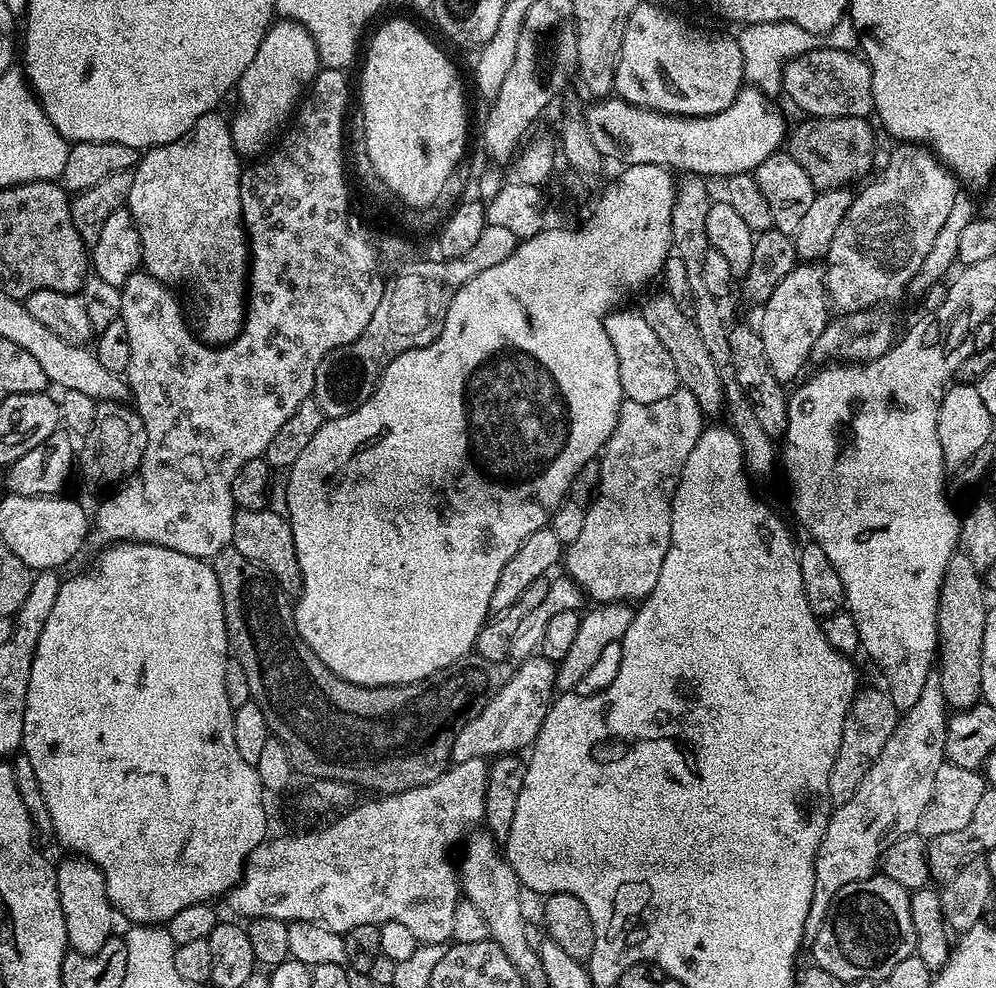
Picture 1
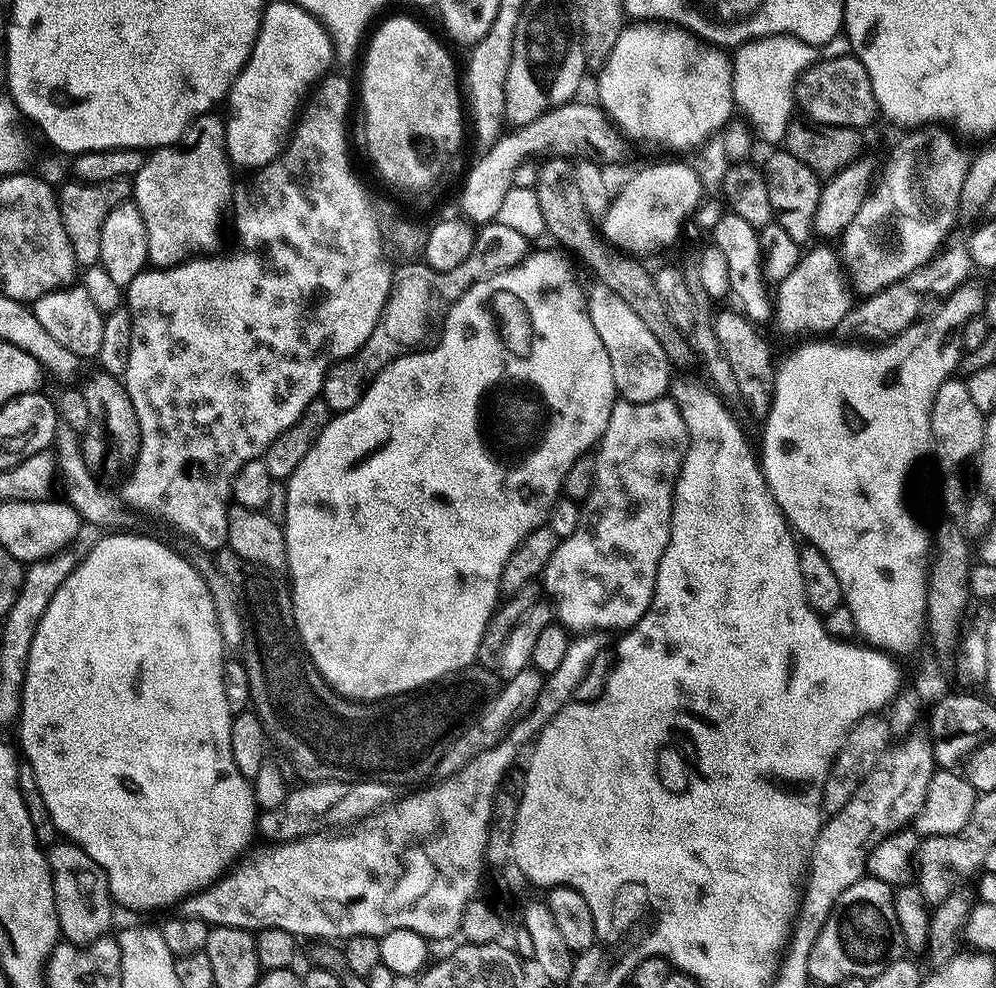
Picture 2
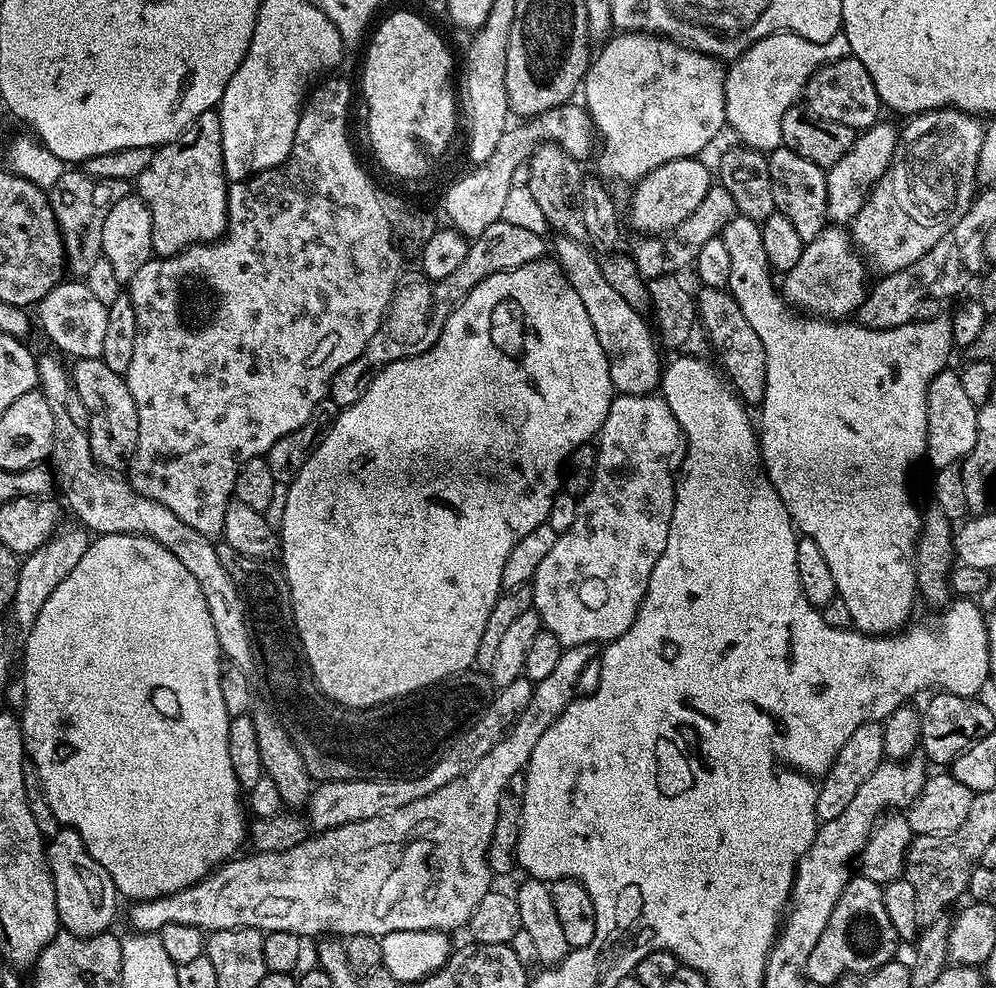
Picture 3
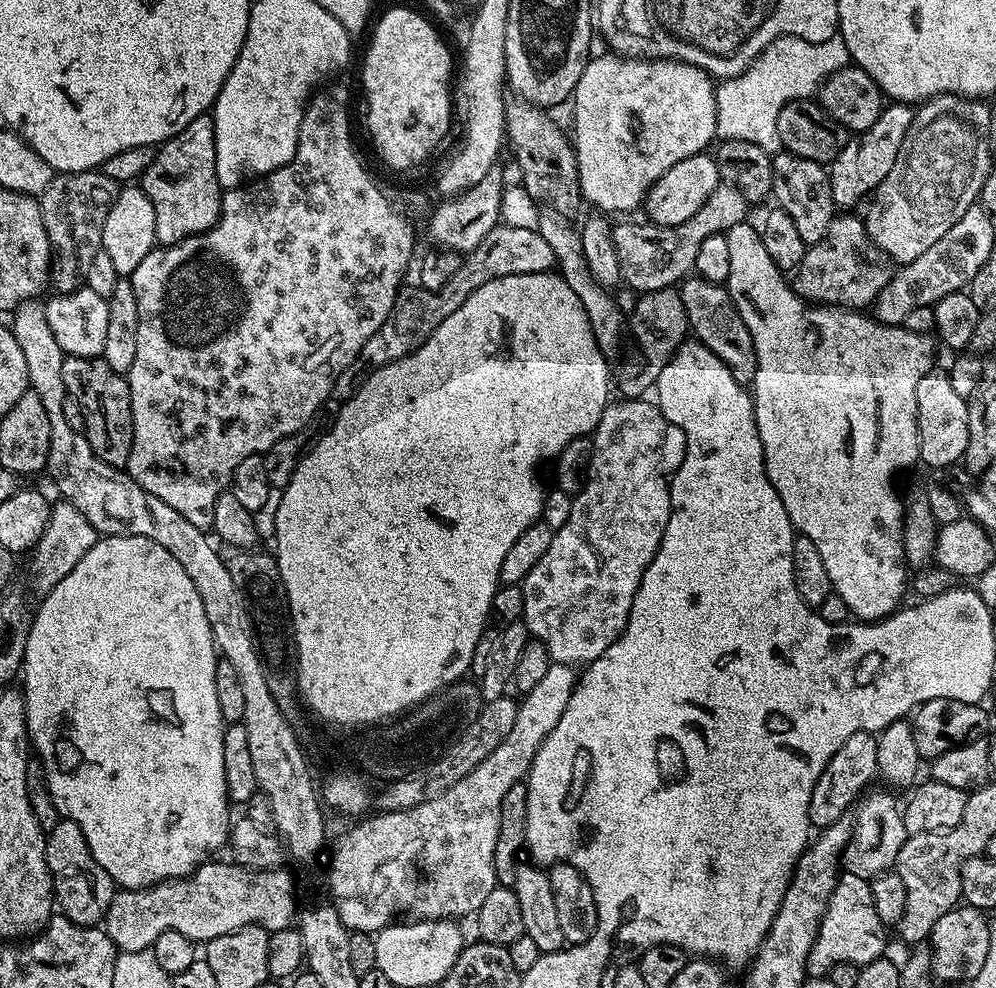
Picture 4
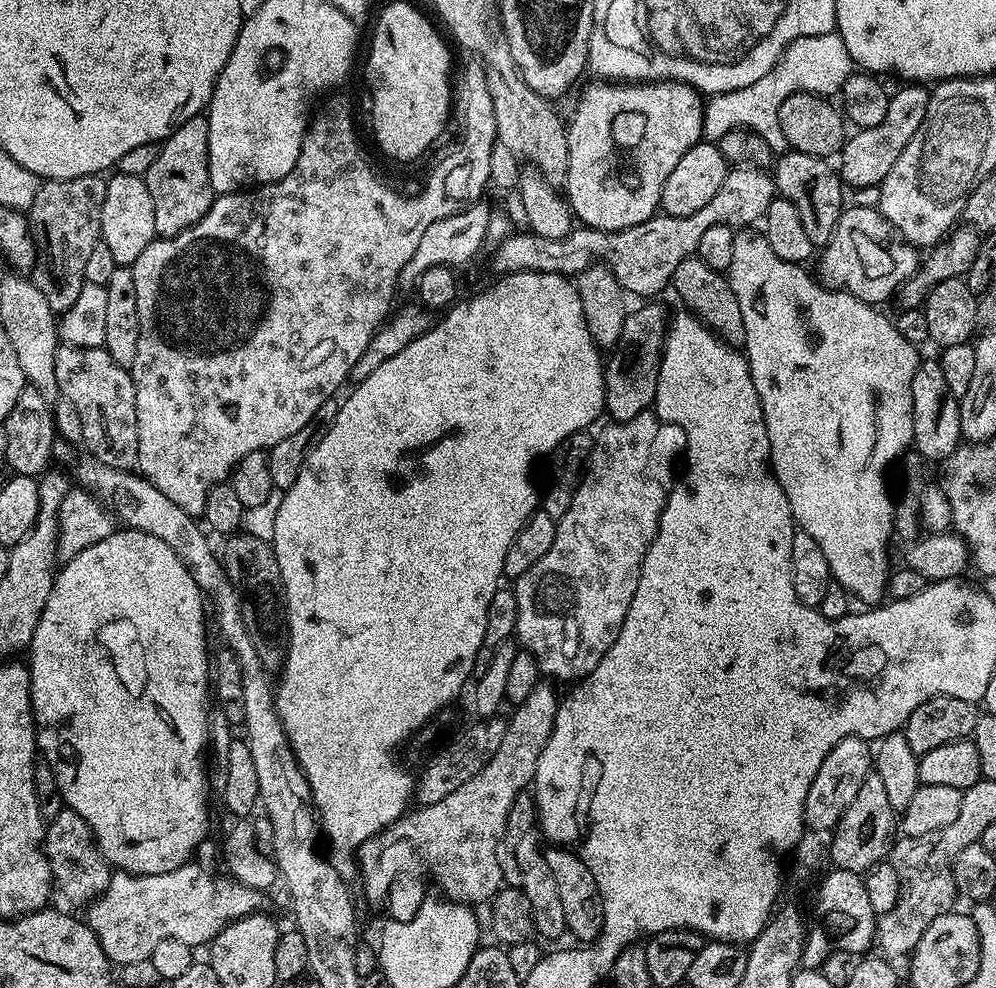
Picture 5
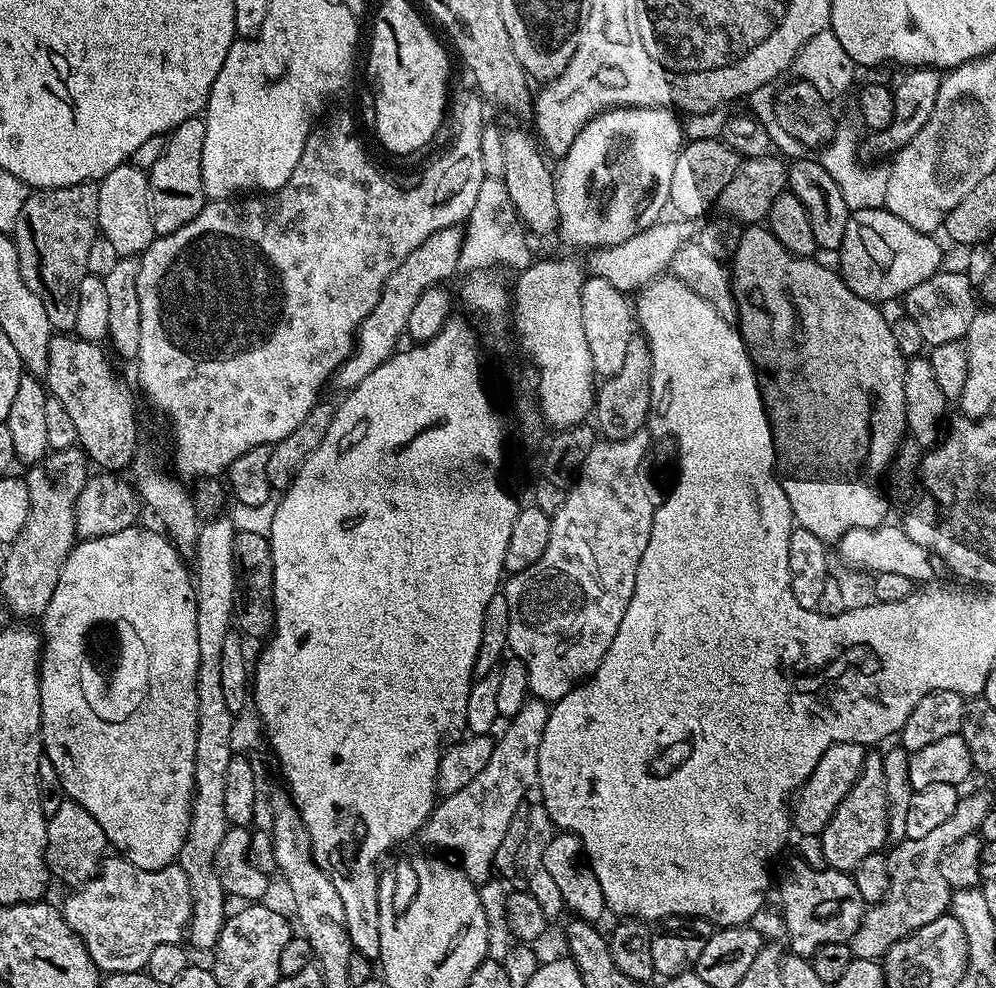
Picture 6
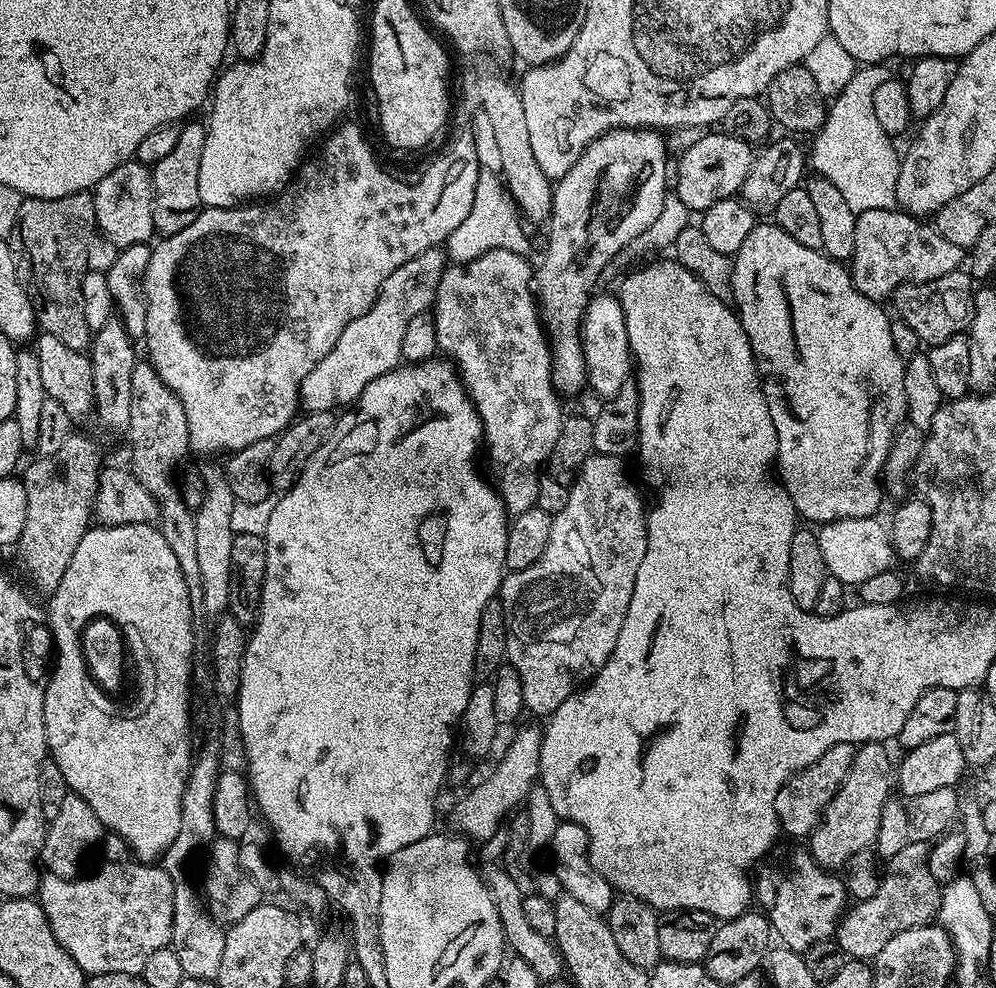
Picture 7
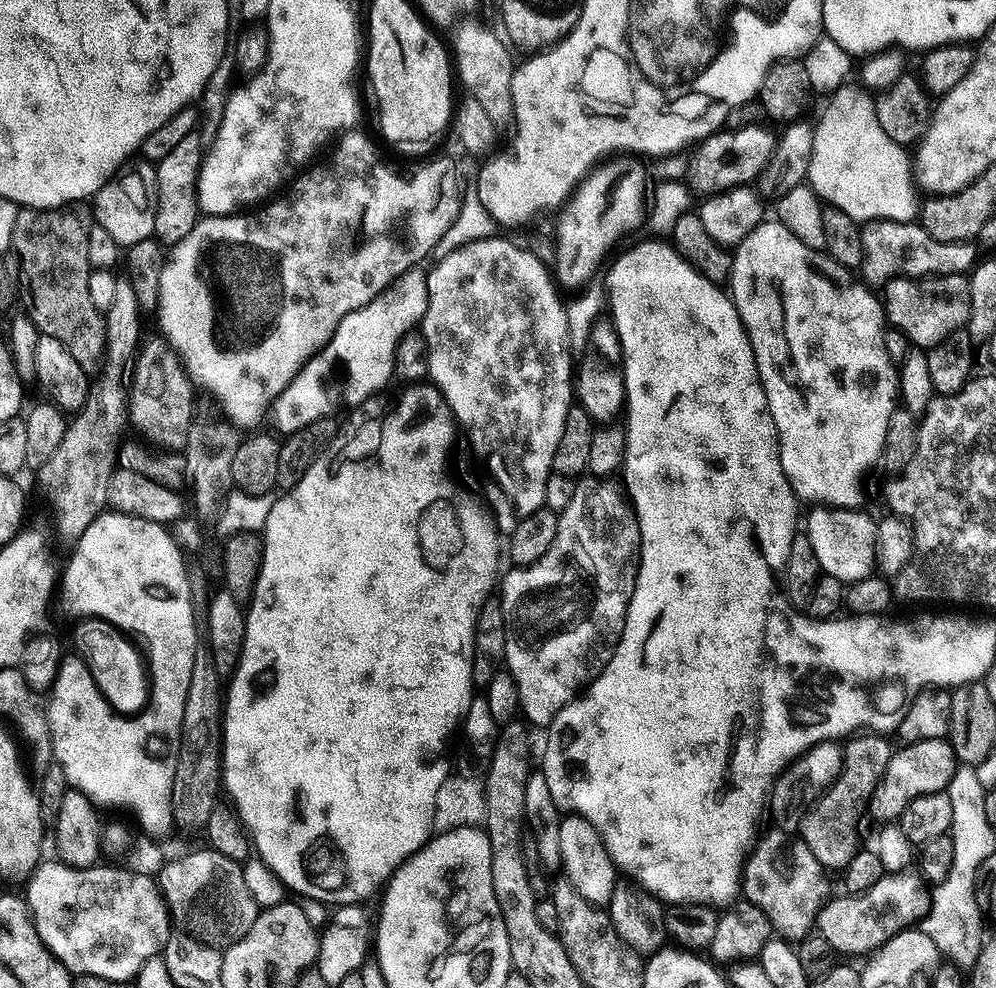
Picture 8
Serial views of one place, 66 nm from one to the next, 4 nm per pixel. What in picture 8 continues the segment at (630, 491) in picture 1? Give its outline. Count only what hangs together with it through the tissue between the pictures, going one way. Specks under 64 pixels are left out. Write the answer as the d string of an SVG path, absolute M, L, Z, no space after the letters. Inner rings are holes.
M588 474L577 479L574 498L570 498L570 506L566 506L566 510L559 513L558 534L554 534L554 543L550 546L550 550L546 550L546 554L542 554L542 558L538 558L538 562L509 567L509 572L507 569L499 581L500 605L504 611L504 625L506 626L504 664L518 686L520 712L522 716L525 716L523 719L529 725L547 726L551 724L552 719L558 714L558 710L562 710L571 700L576 699L582 690L587 689L588 685L599 676L600 671L606 666L606 662L610 662L610 658L622 638L630 598L636 589L636 575L640 569L640 523L636 517L636 509L632 507L632 501L628 499L625 489L617 481L616 484L612 478L601 478L596 474Z

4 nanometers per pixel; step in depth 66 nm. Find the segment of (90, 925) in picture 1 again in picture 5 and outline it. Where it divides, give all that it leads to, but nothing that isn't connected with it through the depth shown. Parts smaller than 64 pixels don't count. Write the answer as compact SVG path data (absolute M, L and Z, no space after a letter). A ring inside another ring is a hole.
M67 806L60 813L47 821L44 830L43 852L48 857L48 865L52 871L54 888L72 904L87 906L98 899L110 882L113 869L110 867L100 849L96 847L96 839L82 814L74 814Z

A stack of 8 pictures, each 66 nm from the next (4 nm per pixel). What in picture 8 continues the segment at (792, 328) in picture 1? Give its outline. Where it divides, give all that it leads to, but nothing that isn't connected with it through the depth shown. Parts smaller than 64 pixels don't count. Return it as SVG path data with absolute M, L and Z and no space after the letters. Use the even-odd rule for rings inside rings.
M870 220L863 225L862 262L858 269L863 283L883 286L895 276L923 278L926 276L959 276L971 273L978 260L975 243L938 242L919 222L903 224L897 220Z

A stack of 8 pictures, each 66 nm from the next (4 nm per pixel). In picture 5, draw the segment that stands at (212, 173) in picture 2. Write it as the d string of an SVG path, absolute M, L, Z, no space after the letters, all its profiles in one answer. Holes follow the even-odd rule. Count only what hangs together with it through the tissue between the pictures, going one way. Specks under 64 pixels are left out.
M204 114L182 122L182 126L178 126L160 144L158 158L154 158L154 166L150 166L144 176L150 198L154 198L154 226L157 237L176 236L198 223L210 210L214 193L208 169L209 146L208 117Z

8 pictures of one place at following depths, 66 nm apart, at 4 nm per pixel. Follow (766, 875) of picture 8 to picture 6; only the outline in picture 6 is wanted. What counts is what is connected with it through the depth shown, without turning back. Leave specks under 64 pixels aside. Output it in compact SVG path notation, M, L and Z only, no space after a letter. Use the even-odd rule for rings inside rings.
M796 860L780 876L780 912L788 935L787 951L793 956L811 958L830 942L849 943L865 911L862 894L858 894L858 886L849 873L827 866L811 868L806 861Z

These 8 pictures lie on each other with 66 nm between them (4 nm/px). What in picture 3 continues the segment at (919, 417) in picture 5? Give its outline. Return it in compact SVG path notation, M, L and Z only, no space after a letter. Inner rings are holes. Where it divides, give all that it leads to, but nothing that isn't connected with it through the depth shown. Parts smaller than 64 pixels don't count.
M945 370L939 372L937 376L928 383L928 393L926 394L926 460L933 464L933 469L951 468L959 465L964 457L974 450L974 442L978 439L978 405L970 402L960 381L960 373L956 370Z

